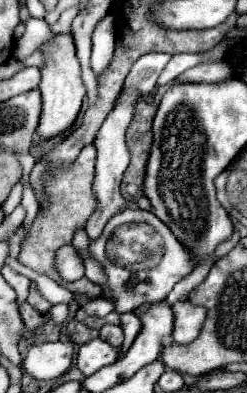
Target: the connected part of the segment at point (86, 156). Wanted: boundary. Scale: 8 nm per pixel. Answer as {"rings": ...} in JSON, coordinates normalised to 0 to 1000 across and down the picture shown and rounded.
{"rings":[[[352,369],[328,379],[320,399],[271,420],[271,425],[223,425],[206,420],[206,435],[182,450],[182,491],[190,491],[190,511],[198,527],[166,532],[158,547],[142,552],[142,562],[117,578],[117,598],[85,623],[85,644],[69,654],[69,664],[166,700],[206,705],[215,715],[231,715],[247,730],[296,740],[296,746],[336,746],[360,756],[401,756],[409,751],[409,730],[368,720],[352,705],[328,705],[296,720],[255,715],[247,700],[223,684],[223,644],[255,628],[279,623],[304,588],[336,583],[352,567],[352,552],[368,552],[368,542],[385,537],[385,491],[377,491],[377,450],[385,450],[385,379],[377,369]]]}

